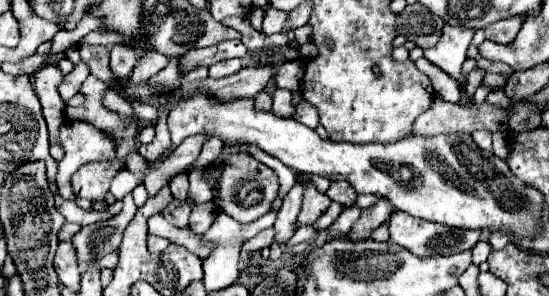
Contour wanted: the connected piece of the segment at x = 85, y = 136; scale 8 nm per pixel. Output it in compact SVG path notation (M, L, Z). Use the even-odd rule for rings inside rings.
M66 122L62 124L58 132L58 144L64 148L66 156L60 164L58 172L58 190L62 198L74 200L70 176L86 162L98 162L108 160L116 156L114 144L106 134L100 134L94 126L88 126L88 122Z

